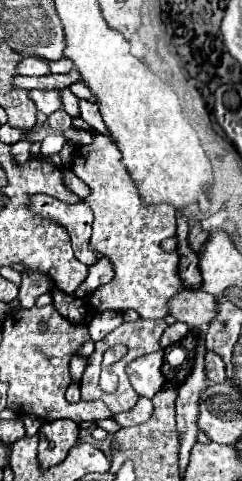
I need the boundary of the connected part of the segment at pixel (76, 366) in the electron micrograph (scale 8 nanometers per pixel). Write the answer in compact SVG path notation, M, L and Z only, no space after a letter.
M74 355L74 357L72 357L72 361L70 361L70 375L72 375L72 379L74 379L74 381L80 381L84 367L86 367L86 359L82 359L82 357L76 357L76 355Z

